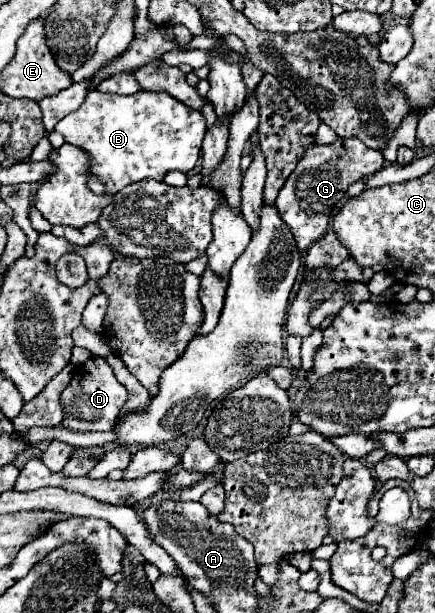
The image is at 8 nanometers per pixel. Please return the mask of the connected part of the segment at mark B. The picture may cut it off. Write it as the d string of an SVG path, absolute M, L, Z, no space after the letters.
M90 90L86 94L82 106L78 110L70 112L68 116L64 116L56 124L54 130L60 132L68 144L84 148L90 154L92 174L96 174L104 180L108 194L116 194L126 184L132 184L136 180L144 180L144 178L162 180L164 174L170 170L190 172L200 158L202 140L204 140L204 132L206 132L206 118L202 116L200 110L194 110L194 108L182 104L180 100L176 100L174 96L170 96L166 92L140 90L136 94L122 96L122 94L110 94L110 92L102 94L98 90Z

